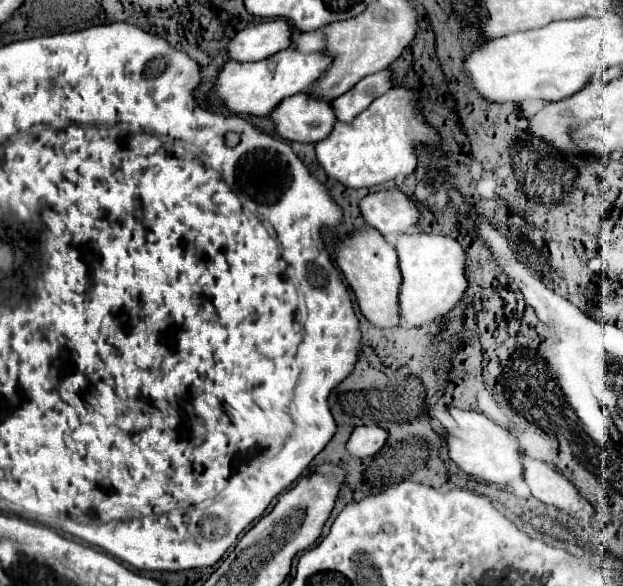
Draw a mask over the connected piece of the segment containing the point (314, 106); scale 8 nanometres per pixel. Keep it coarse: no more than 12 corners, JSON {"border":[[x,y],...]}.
{"border":[[308,93],[274,107],[282,139],[318,143],[336,123],[330,103]]}

